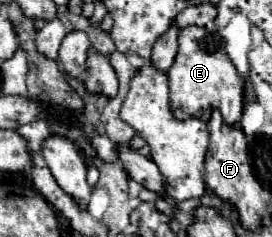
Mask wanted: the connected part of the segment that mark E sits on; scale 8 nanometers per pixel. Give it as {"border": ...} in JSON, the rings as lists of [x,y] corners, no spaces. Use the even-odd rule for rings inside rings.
{"border":[[[205,27],[181,29],[179,31],[179,51],[177,51],[177,57],[175,57],[167,77],[169,77],[169,107],[177,119],[197,117],[207,123],[213,109],[219,109],[223,115],[223,121],[229,125],[233,125],[241,119],[241,115],[243,115],[243,81],[237,75],[237,69],[231,63],[227,51],[225,51],[225,41],[219,33],[211,33]]]}

